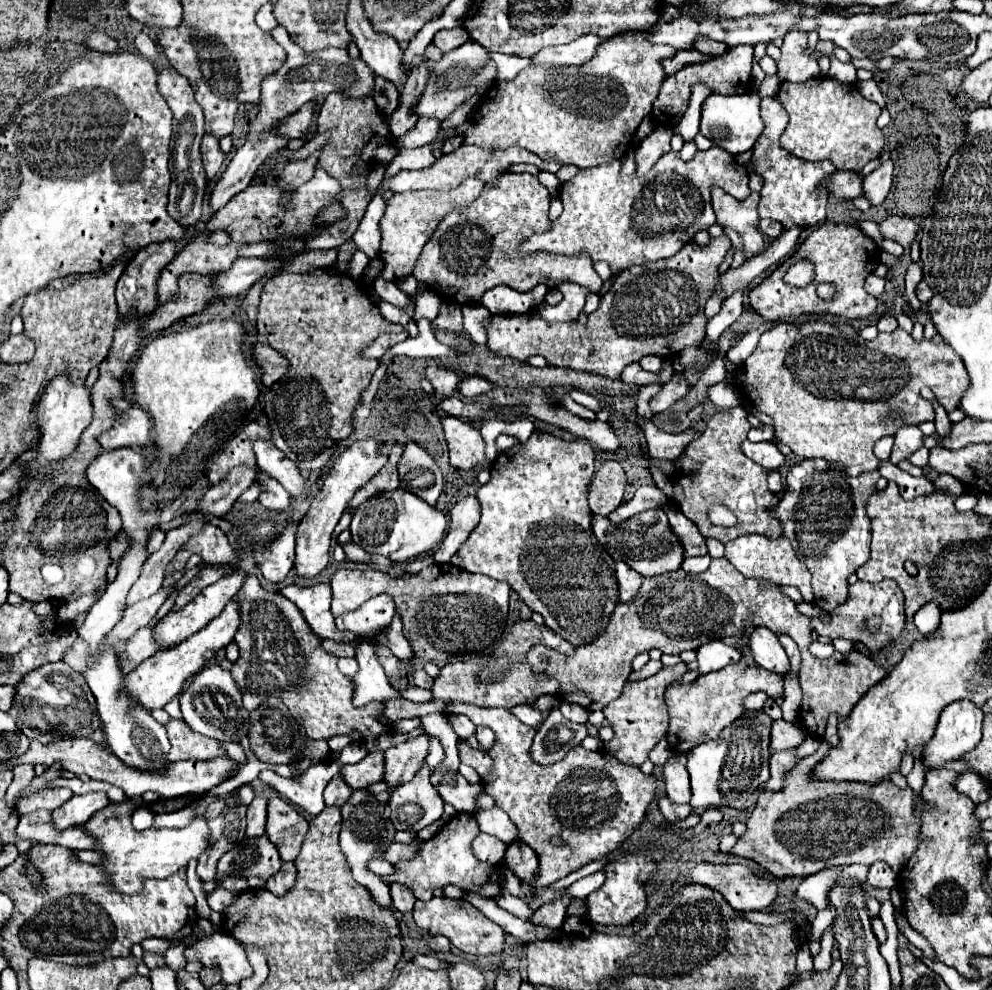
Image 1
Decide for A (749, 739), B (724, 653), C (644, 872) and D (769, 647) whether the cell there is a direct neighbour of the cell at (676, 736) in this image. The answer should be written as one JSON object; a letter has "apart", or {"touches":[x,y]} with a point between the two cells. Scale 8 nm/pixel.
{"A":{"touches":[719,734]},"B":{"touches":[722,667]},"C":"apart","D":{"touches":[765,667]}}

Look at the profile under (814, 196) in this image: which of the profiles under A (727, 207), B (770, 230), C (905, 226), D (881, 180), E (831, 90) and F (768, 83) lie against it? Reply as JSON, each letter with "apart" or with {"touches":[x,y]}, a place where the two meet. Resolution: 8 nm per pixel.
{"A":{"touches":[757,206]},"B":{"touches":[774,220]},"C":"apart","D":"apart","E":{"touches":[792,153]},"F":{"touches":[769,96]}}

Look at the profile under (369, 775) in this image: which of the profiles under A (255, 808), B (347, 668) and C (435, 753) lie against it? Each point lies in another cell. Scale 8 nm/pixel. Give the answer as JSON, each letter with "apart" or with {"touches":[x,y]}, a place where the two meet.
{"A":"apart","B":"apart","C":"apart"}

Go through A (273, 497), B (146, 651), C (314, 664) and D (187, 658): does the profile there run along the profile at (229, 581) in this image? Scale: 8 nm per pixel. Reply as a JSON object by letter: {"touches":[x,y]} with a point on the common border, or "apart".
{"A":"apart","B":{"touches":[155,638]},"C":{"touches":[241,586]},"D":{"touches":[201,628]}}

